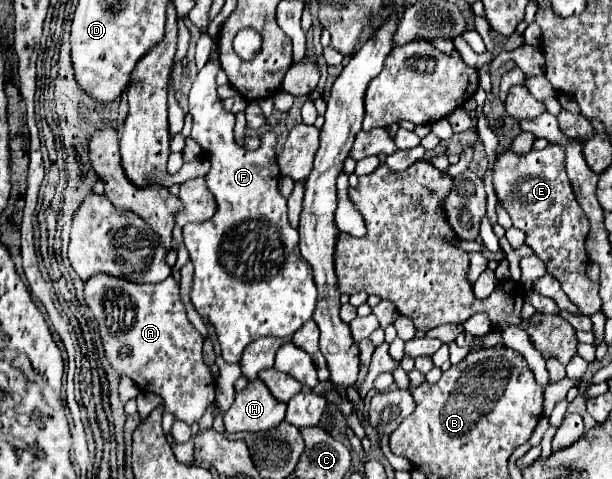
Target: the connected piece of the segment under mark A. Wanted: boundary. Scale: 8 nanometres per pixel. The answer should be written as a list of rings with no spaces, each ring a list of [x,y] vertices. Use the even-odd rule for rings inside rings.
[[[96,274],[86,282],[84,300],[98,322],[102,346],[110,366],[118,374],[132,378],[142,392],[158,394],[164,400],[164,410],[174,414],[176,420],[182,420],[188,426],[200,422],[206,408],[214,402],[214,376],[210,374],[210,368],[204,364],[204,338],[186,318],[186,310],[180,300],[180,284],[172,276],[158,284],[134,284],[108,274]],[[124,346],[130,350],[128,356],[122,356]]]

